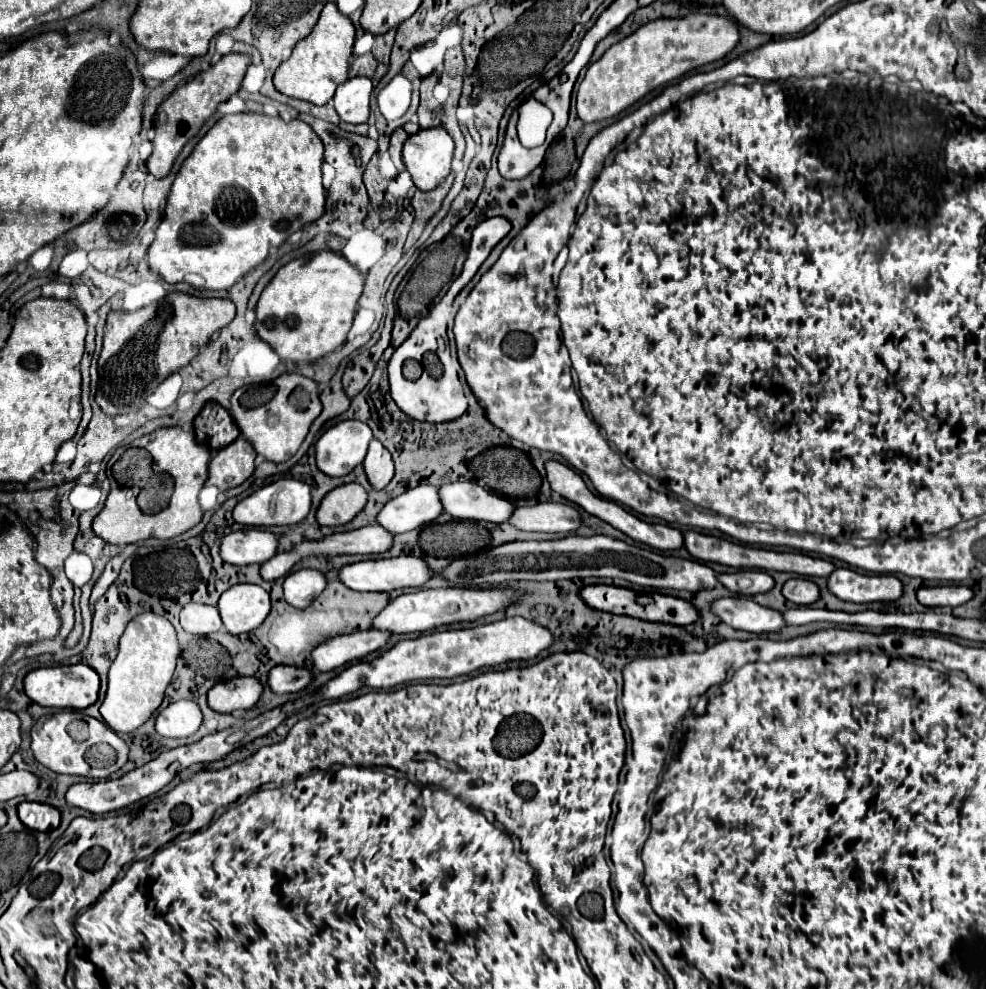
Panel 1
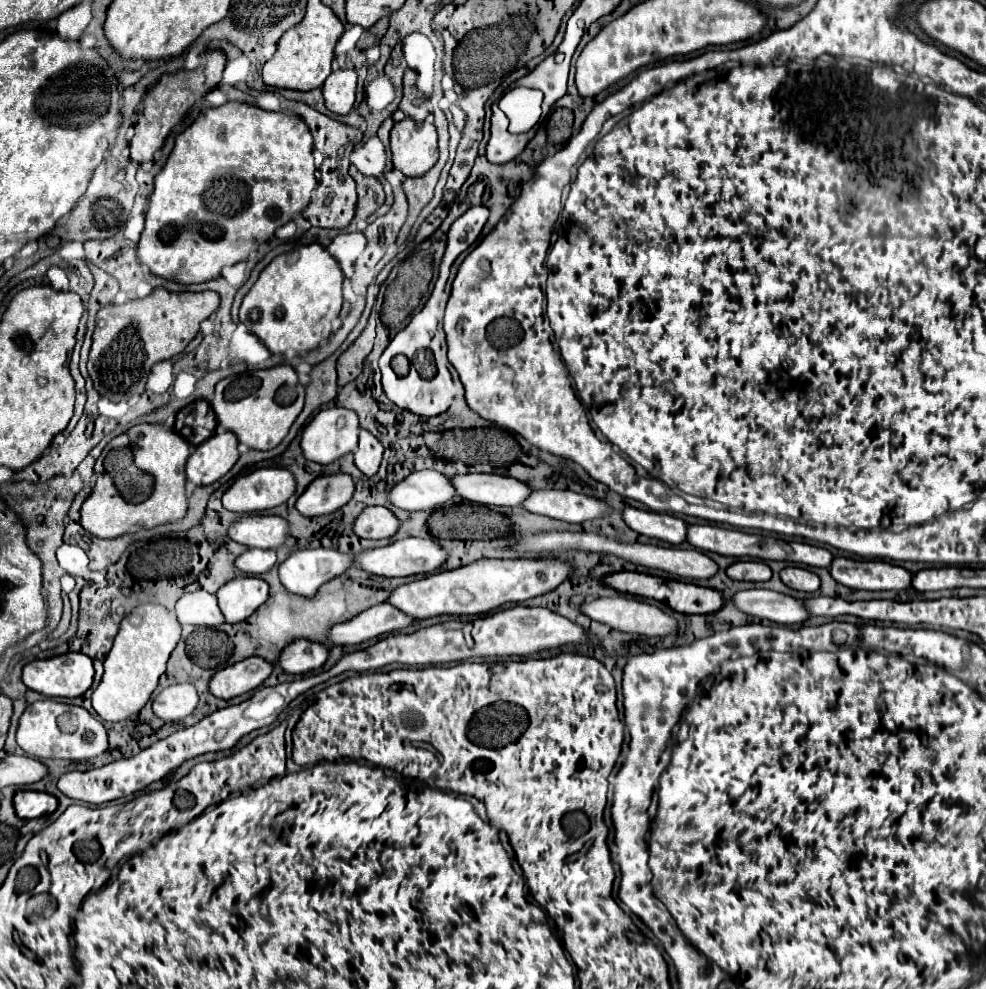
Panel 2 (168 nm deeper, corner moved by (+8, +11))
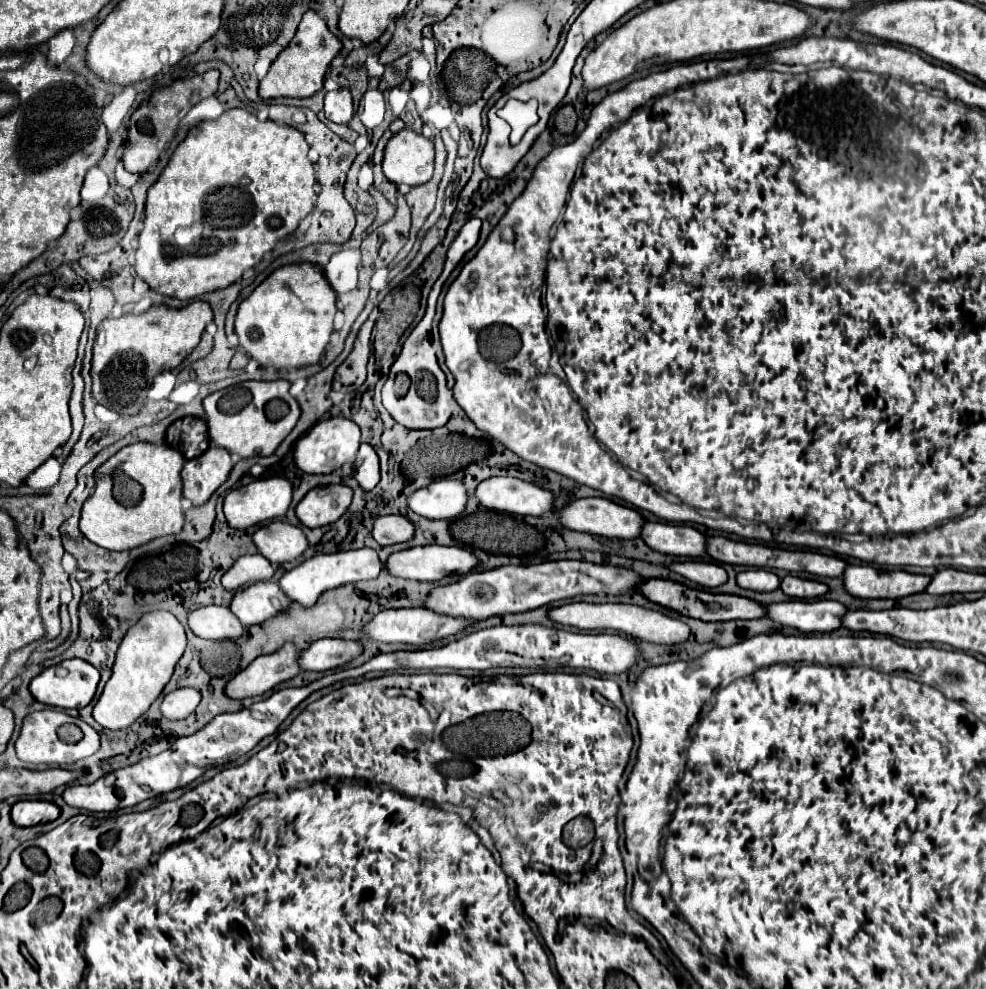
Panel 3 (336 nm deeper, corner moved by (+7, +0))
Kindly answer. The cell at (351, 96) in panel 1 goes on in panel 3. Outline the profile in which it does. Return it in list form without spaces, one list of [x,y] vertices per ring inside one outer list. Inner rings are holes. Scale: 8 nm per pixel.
[[[342,87],[342,89],[336,89],[336,91],[326,93],[326,99],[324,99],[324,113],[326,113],[326,119],[328,119],[328,121],[334,121],[334,123],[348,123],[348,121],[352,119],[352,115],[354,115],[350,89]]]

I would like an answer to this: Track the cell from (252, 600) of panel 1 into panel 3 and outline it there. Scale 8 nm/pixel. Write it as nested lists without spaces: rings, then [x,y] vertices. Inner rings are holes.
[[[260,581],[234,593],[230,611],[244,623],[244,627],[264,623],[266,619],[286,611],[290,599],[282,593],[278,583]]]

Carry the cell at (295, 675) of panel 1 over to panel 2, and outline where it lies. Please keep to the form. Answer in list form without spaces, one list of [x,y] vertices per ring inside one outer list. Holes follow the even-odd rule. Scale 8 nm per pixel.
[[[295,640],[279,656],[279,666],[289,674],[303,674],[321,668],[329,658],[329,648],[321,642]]]

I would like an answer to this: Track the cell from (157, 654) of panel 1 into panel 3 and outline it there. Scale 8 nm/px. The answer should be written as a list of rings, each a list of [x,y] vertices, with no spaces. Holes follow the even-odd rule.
[[[152,611],[142,615],[140,621],[128,629],[118,647],[112,677],[108,679],[100,699],[94,705],[94,719],[104,729],[112,731],[130,727],[160,697],[184,649],[186,649],[184,625],[172,613]]]

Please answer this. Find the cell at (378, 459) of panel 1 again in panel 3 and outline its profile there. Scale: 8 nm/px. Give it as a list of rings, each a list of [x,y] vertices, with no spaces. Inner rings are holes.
[[[362,443],[354,461],[354,477],[364,491],[372,491],[380,481],[380,463],[372,445]]]

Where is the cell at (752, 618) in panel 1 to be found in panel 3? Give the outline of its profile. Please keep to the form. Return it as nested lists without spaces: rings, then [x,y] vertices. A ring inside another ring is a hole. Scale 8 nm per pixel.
[[[786,601],[766,607],[768,619],[802,633],[830,633],[840,627],[844,613],[846,607],[838,601]]]

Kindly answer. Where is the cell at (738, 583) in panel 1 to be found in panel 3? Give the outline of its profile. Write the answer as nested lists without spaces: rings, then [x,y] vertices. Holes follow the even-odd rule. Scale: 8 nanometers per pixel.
[[[764,569],[742,571],[736,575],[736,579],[742,589],[750,589],[750,591],[774,591],[780,587],[780,579],[772,571],[764,571]]]

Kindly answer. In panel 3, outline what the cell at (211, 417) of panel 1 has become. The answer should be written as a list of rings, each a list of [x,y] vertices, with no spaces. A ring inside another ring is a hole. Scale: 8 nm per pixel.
[[[182,417],[174,421],[166,433],[166,443],[182,451],[186,459],[194,459],[196,455],[202,455],[206,449],[200,447],[208,447],[208,441],[210,441],[208,427],[206,421],[200,417]]]

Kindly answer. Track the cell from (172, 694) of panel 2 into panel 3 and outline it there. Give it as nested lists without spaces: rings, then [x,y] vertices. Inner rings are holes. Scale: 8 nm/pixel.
[[[184,687],[184,689],[170,691],[164,697],[160,711],[166,719],[180,721],[180,719],[186,719],[188,715],[192,715],[194,709],[198,707],[198,703],[200,703],[200,691],[196,691],[192,687]]]

